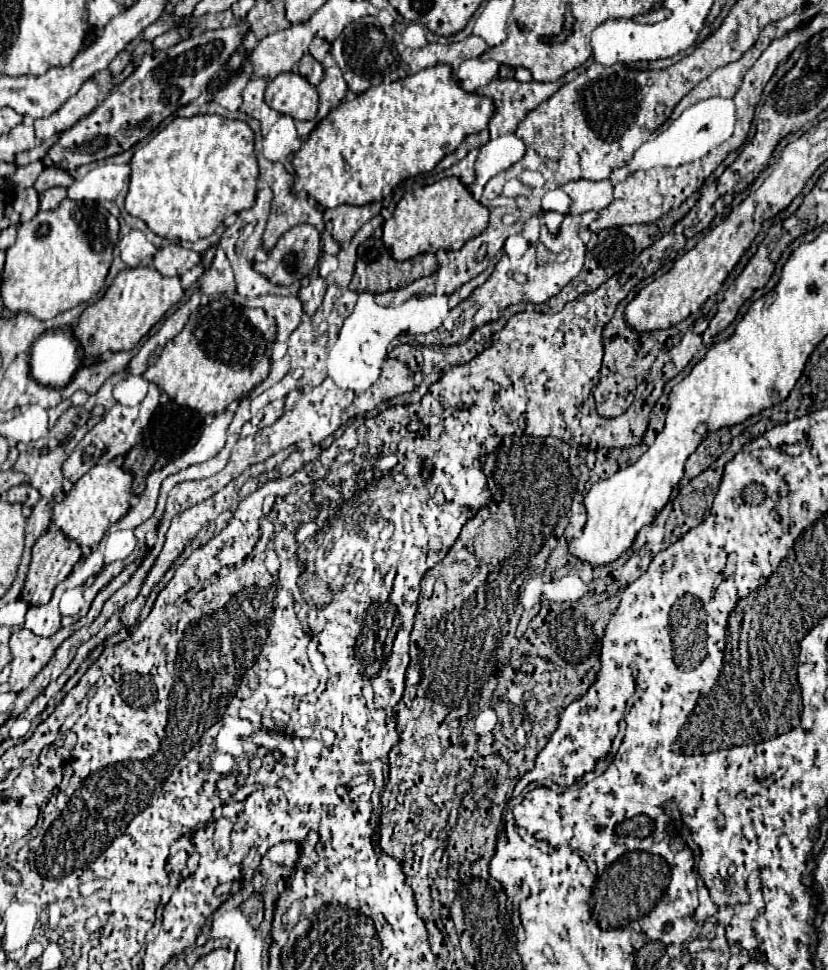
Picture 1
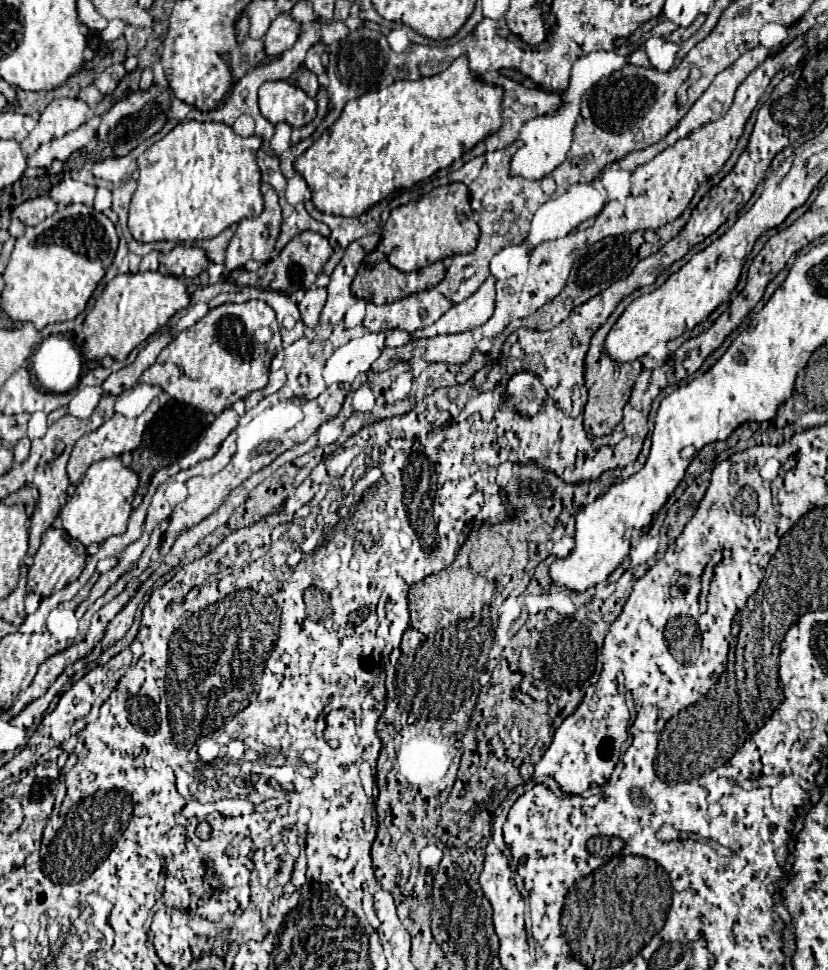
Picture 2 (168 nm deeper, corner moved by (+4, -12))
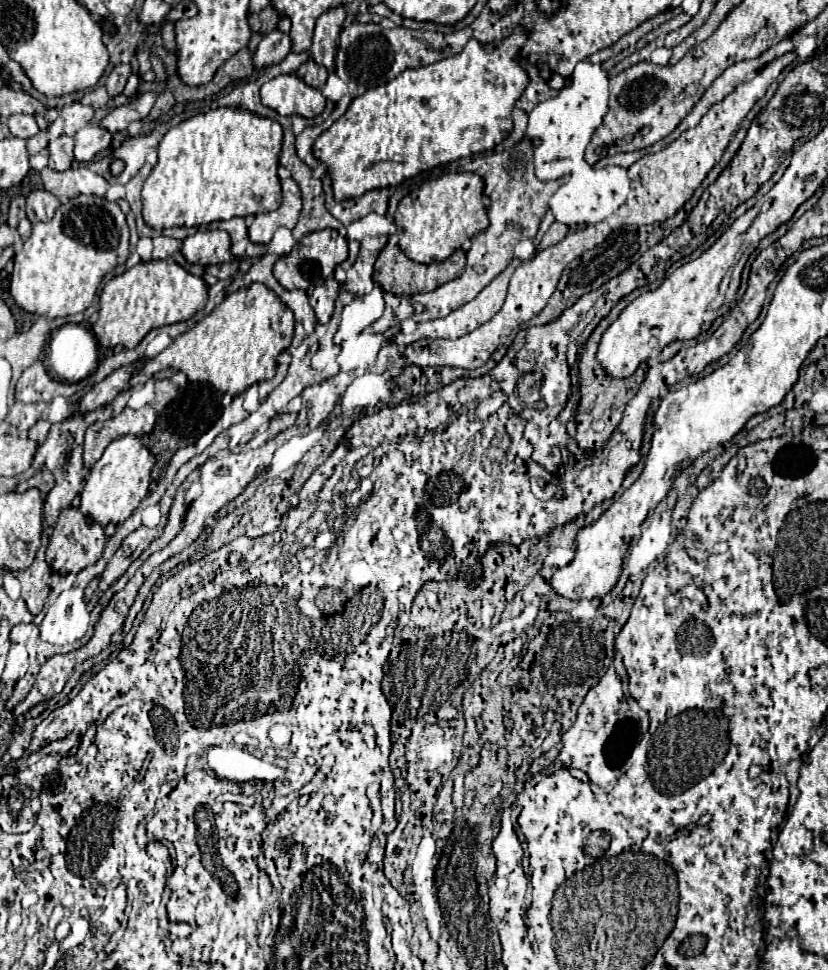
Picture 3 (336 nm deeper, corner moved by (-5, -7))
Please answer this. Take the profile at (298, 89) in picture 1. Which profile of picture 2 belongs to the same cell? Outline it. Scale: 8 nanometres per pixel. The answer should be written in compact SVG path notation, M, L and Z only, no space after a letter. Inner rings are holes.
M285 80L265 82L259 88L261 114L271 122L287 122L293 128L307 126L315 118L315 100Z

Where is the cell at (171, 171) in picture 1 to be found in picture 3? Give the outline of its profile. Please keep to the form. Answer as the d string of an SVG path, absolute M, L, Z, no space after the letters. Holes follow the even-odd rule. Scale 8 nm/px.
M218 107L208 113L200 113L172 127L160 147L158 165L148 175L142 189L144 221L154 229L166 227L198 227L212 221L224 221L232 217L246 217L268 213L280 207L282 189L278 179L278 153L282 147L282 127L278 121L252 115L244 107Z

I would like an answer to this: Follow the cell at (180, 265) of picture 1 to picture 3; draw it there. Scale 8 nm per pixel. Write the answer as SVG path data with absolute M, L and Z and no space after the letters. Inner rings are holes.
M198 231L198 235L190 235L184 239L184 247L182 247L184 257L190 263L196 265L216 265L216 263L226 263L232 261L232 253L230 253L230 235L226 231Z

